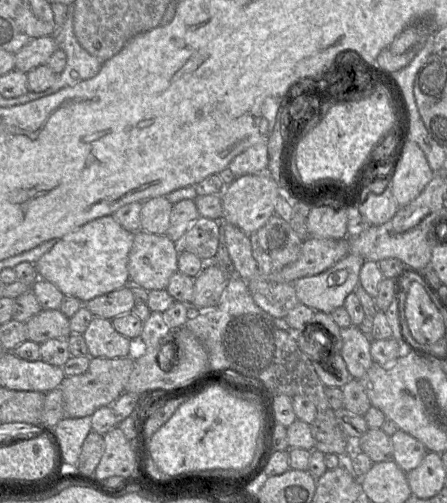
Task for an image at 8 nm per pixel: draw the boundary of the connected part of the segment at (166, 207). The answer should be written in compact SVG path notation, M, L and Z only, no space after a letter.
M155 197L142 202L141 230L152 234L166 235L170 225L173 205L166 197Z

